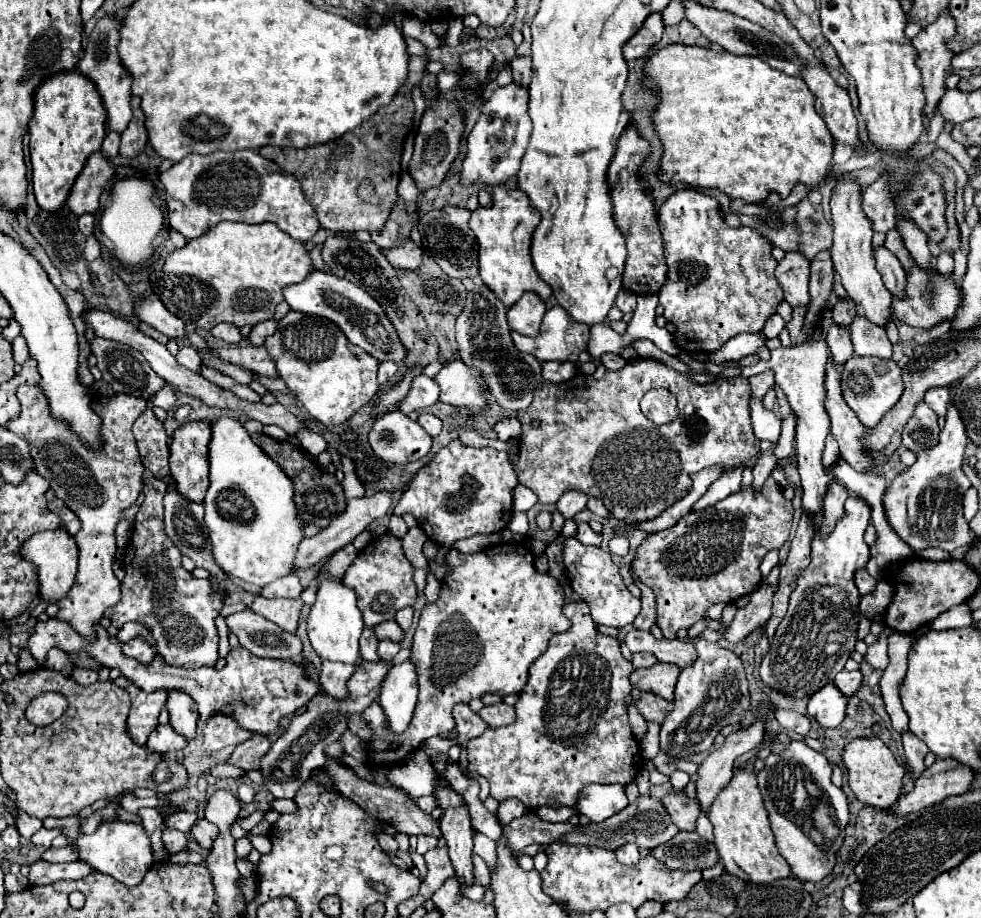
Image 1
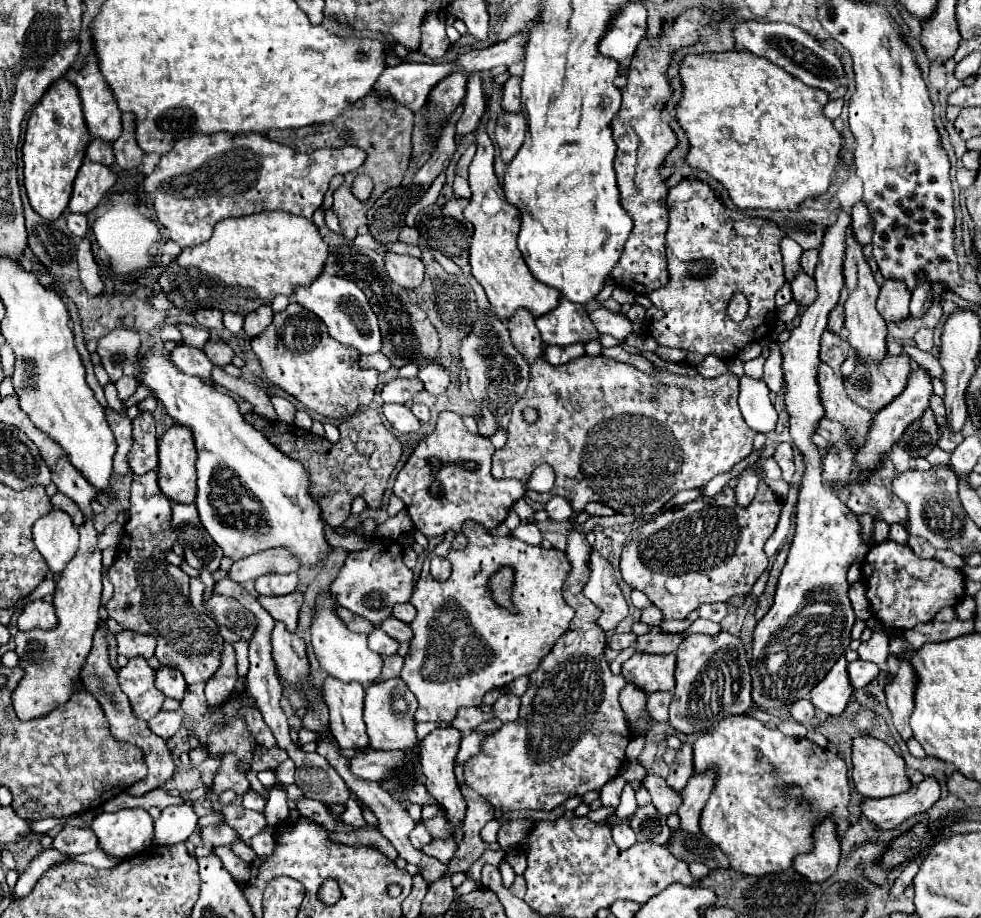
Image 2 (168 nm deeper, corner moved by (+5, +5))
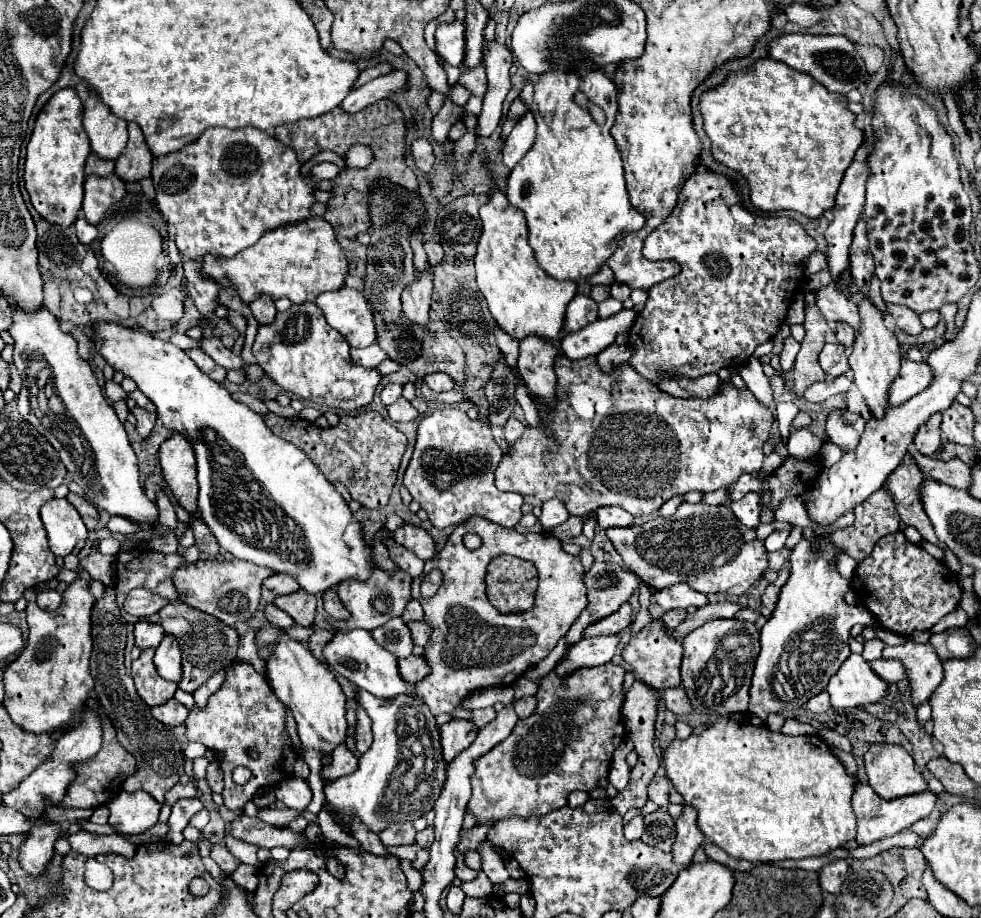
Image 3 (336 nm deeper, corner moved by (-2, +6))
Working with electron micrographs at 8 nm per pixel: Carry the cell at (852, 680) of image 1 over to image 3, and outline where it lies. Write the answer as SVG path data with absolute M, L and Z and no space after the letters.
M878 658L878 660L870 662L870 668L886 682L898 682L904 678L904 666L898 660Z

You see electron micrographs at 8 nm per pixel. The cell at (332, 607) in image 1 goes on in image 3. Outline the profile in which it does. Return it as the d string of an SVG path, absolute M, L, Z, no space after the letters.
M336 632L332 636L332 640L324 646L324 658L326 664L342 674L344 678L348 678L350 682L354 682L358 688L372 692L374 696L380 698L394 698L398 694L414 694L414 690L400 678L398 674L398 664L396 664L396 656L386 652L386 648L382 648L370 632Z

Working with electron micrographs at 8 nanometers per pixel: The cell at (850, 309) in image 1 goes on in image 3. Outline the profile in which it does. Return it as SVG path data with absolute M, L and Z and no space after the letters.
M838 322L838 324L836 324L836 340L838 340L842 346L850 348L850 346L854 344L854 328L850 328L850 324Z

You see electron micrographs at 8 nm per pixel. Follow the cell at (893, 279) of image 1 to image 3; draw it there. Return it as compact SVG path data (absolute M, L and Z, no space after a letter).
M886 304L888 314L896 318L896 324L906 334L920 334L924 326L920 324L920 316L916 312L910 312L910 308L902 308L902 304Z

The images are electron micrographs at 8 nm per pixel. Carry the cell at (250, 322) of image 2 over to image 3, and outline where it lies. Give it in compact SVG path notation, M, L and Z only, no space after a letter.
M260 296L258 300L254 300L250 304L250 310L252 310L254 318L258 320L258 324L272 324L274 322L276 308L274 308L274 300L270 300L270 296Z

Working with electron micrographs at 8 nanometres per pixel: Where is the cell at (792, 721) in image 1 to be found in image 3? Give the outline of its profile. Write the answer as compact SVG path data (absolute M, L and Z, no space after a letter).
M820 692L818 696L810 698L808 704L806 704L806 710L808 712L814 712L814 714L824 714L828 708L830 708L830 702L828 702L828 694L826 692Z

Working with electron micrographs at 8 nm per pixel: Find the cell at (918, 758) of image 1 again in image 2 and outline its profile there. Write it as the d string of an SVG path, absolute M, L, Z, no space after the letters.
M897 655L887 657L887 667L891 673L891 683L887 685L887 705L893 713L893 723L899 729L901 737L907 741L913 733L909 727L909 717L915 707L915 687L917 687L917 673L909 659L899 659Z

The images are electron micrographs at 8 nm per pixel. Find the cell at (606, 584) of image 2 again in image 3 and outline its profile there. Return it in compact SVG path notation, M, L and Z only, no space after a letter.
M622 604L622 608L618 608L618 612L614 612L612 616L606 616L604 620L598 620L596 624L592 624L590 628L586 628L584 636L608 636L608 634L620 634L622 630L626 630L632 624L632 608L630 604Z

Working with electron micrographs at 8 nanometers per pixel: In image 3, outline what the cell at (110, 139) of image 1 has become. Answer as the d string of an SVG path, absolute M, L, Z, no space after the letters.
M90 154L88 156L88 162L86 162L86 174L98 174L98 176L106 176L114 172L114 160L106 160L106 158L100 158L98 154Z

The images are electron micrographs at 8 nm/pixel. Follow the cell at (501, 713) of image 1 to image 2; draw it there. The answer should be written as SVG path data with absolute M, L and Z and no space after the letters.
M505 693L497 699L497 703L493 705L493 715L497 719L501 719L503 723L507 721L515 721L517 713L519 713L519 705L521 705L521 699L513 693Z

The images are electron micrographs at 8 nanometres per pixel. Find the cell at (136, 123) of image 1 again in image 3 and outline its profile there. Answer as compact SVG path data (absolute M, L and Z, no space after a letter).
M130 122L128 134L130 134L128 144L126 144L124 152L116 158L116 170L114 172L126 182L136 182L136 180L142 180L150 174L154 156L152 156L150 148L146 146L144 134L138 128L138 124Z

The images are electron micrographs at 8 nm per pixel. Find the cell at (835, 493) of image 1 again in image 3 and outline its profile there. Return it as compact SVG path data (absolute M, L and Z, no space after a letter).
M834 410L826 422L828 442L834 442L842 448L842 452L850 452L850 448L858 446L858 440L864 432L864 418L850 410Z

